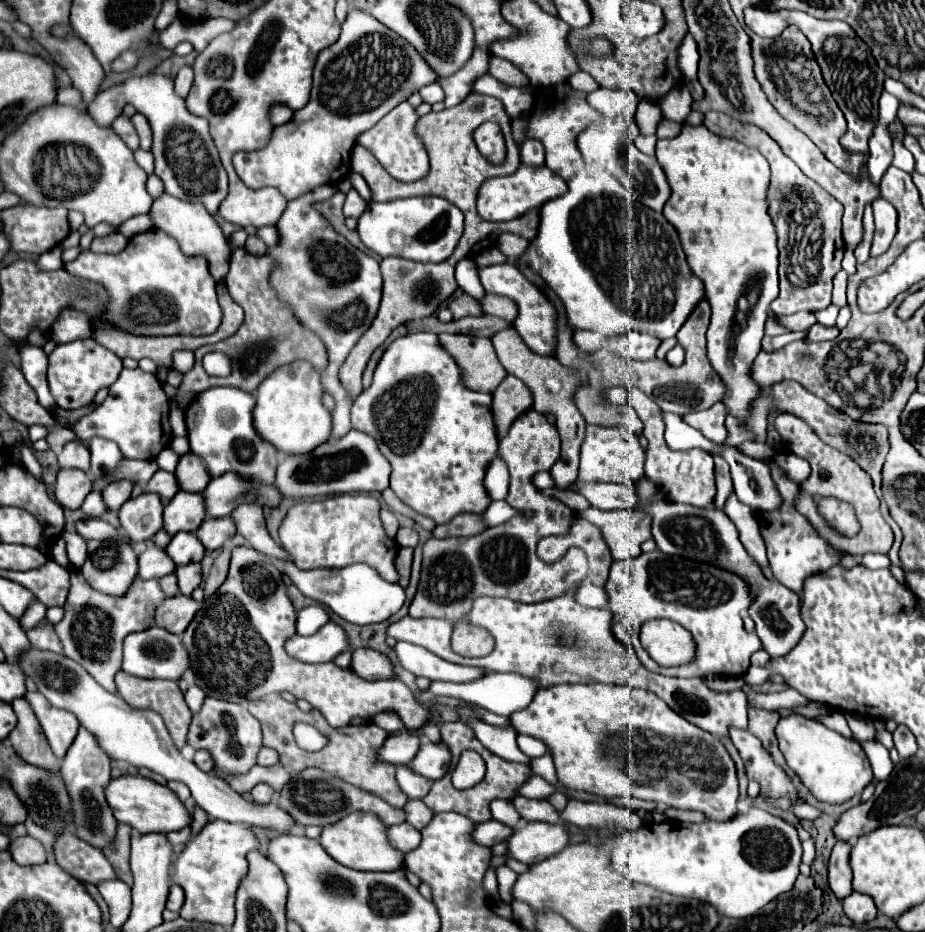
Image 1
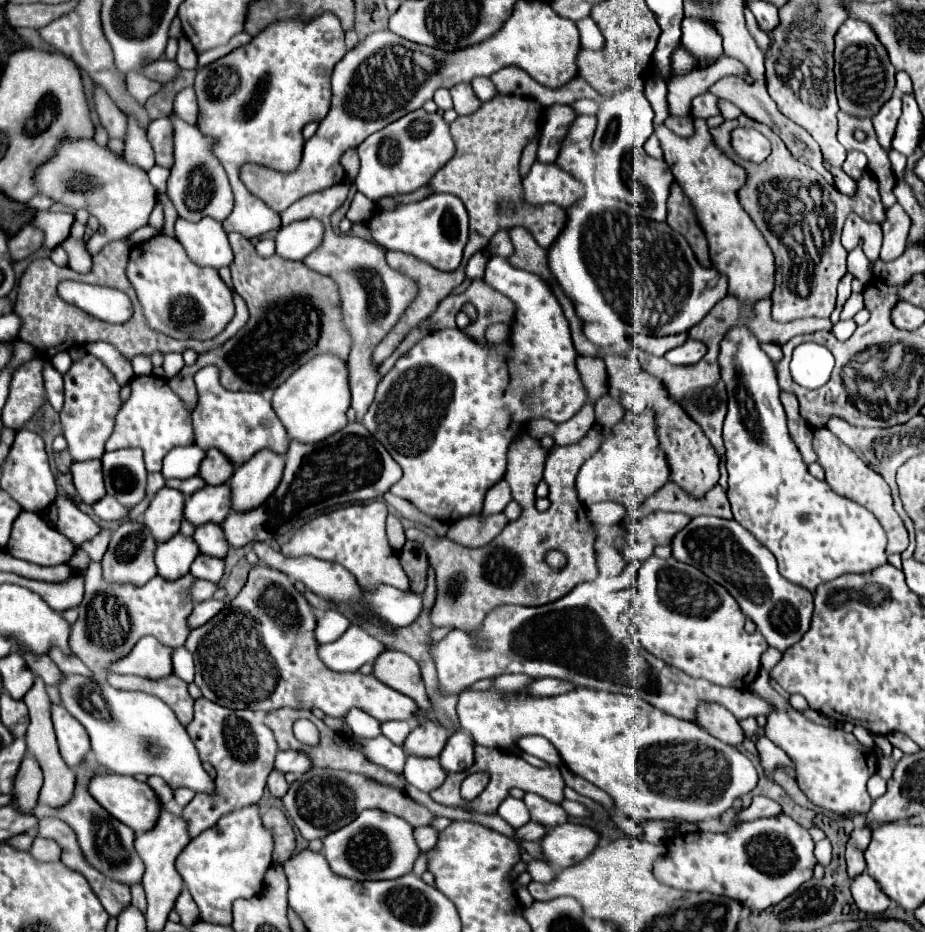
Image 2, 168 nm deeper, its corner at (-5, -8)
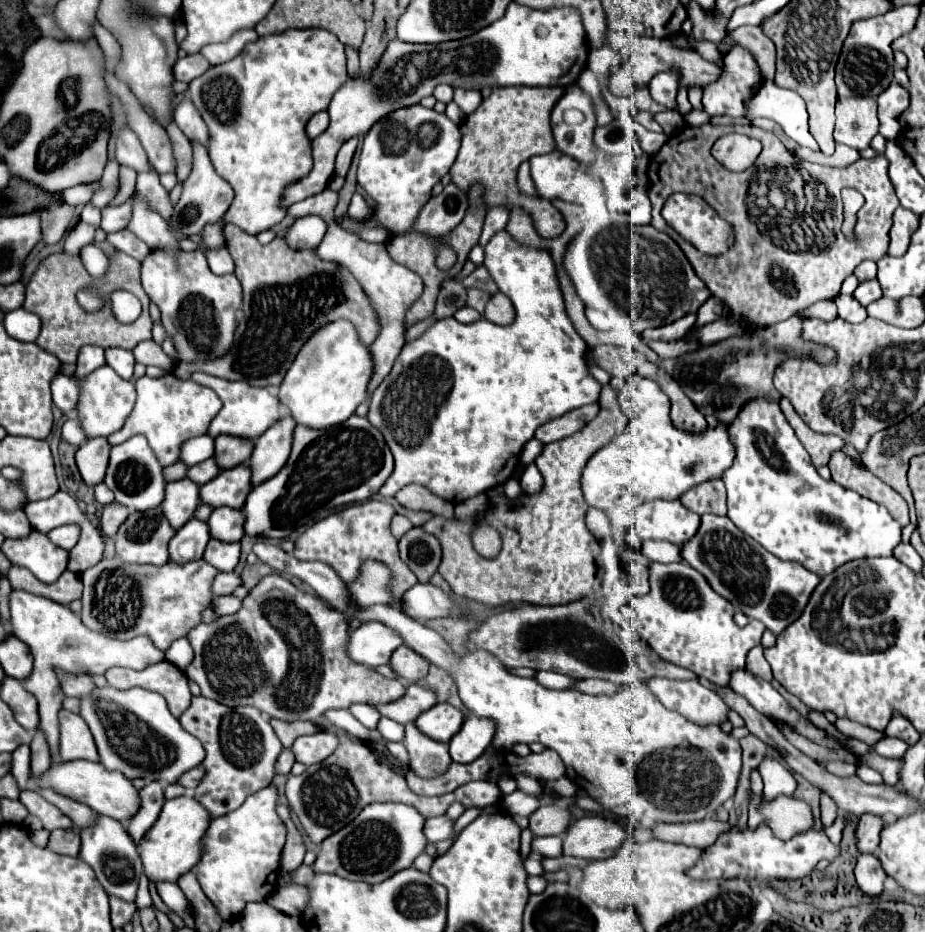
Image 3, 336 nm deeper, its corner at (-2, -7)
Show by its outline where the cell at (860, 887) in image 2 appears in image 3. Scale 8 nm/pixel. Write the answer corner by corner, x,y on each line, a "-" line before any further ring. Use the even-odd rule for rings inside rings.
867,853
859,855
855,877
857,877
857,885
861,885
861,891
867,895
873,897
883,891
885,871
881,867
881,861
875,855
867,855

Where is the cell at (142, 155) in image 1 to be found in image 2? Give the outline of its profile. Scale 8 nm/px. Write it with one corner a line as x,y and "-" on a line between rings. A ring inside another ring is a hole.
152,166
152,170
148,170
148,176
150,176
150,182
152,186
158,190
158,194
162,194
166,190
166,178
168,178
168,168
162,168
162,166

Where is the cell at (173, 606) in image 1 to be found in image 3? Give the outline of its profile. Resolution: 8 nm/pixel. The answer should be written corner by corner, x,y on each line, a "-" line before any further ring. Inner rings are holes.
223,595
223,597
215,597
213,599
213,607
219,615
231,615
235,611
241,609
241,599
237,599
235,595

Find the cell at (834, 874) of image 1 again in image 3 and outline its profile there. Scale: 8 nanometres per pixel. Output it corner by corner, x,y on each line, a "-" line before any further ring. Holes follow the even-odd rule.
871,813
861,815
859,827
857,827
857,847
861,853
875,853
877,851
883,825
885,825
885,821
877,815
871,815

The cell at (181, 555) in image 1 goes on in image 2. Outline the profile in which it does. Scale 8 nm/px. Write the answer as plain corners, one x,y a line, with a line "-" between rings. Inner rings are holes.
204,524
204,526
196,528
192,538
194,538
200,554
222,558
228,550
228,544
224,544
224,534
220,534
218,524

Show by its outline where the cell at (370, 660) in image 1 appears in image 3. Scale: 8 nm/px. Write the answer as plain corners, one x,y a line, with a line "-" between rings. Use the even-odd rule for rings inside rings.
403,645
391,655
391,663
389,665
395,669
395,673
405,683
417,683
417,681
427,677
427,671
429,671
431,663
425,657
417,655
413,649

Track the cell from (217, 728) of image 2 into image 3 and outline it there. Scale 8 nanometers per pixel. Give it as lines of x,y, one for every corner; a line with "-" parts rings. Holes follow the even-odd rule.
193,697
189,709
179,717
185,731
195,735
205,747
205,775
193,797
211,811
211,817
231,813
243,805
247,795
257,793
261,787
267,787
275,775
275,761
283,749
277,739
269,719
265,723
259,709
247,705
241,707
241,713
225,707
207,697

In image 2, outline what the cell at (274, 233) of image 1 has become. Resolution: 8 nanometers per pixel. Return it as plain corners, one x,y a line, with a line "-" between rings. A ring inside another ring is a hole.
302,220
282,226
276,234
276,254
286,260
304,260
322,240
324,228
318,220

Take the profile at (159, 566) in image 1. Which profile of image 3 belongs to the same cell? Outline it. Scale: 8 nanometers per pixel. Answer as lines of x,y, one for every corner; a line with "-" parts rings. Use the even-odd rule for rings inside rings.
193,517
171,539
171,543
169,543
169,557
171,557
171,561
185,563
185,561
201,559
209,539
211,537
209,537
207,521
201,521
201,519

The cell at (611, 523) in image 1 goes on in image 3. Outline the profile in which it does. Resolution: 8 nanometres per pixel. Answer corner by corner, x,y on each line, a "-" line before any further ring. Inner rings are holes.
653,499
637,509
637,535
647,539
663,539
673,545
687,543
699,529
701,517
683,507
679,499

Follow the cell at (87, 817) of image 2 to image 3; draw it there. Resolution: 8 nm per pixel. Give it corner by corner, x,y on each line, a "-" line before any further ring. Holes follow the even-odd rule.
99,817
95,827
81,830
80,837
81,853
79,853
79,857
83,857
83,861
95,869
97,879
103,885
103,889
109,895
119,897
123,901
135,901
143,867
141,867
137,847
129,839
129,833
125,831
125,827
119,821
113,821
109,817

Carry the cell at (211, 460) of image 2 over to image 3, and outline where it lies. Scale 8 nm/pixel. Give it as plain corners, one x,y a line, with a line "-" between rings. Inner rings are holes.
219,435
215,439
215,459
221,469
237,467
251,459
255,443
251,439
239,439
233,435

